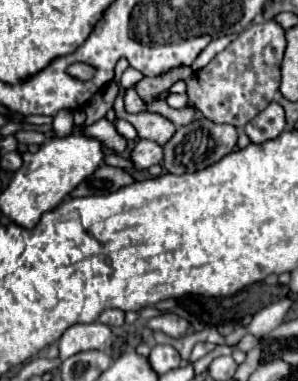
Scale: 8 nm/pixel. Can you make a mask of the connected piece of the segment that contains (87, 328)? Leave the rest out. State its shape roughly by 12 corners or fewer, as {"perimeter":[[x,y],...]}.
{"perimeter":[[101,322],[73,324],[57,342],[61,360],[85,350],[109,352]]}

